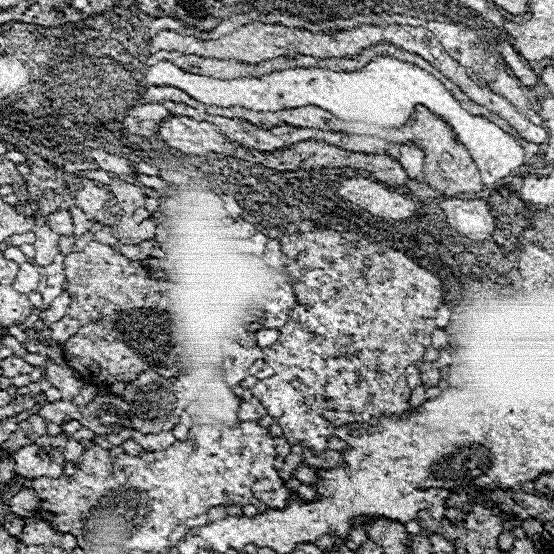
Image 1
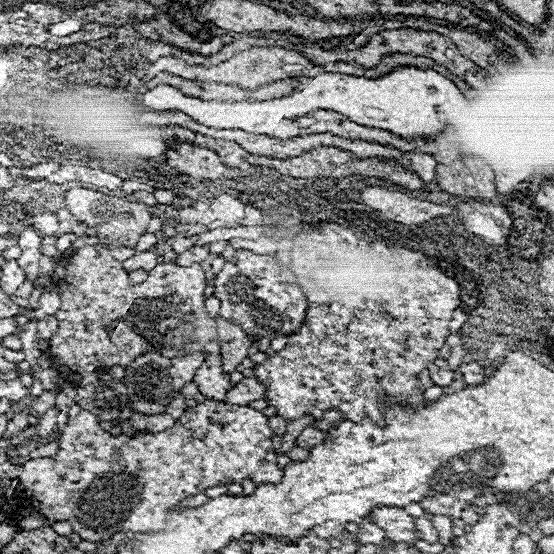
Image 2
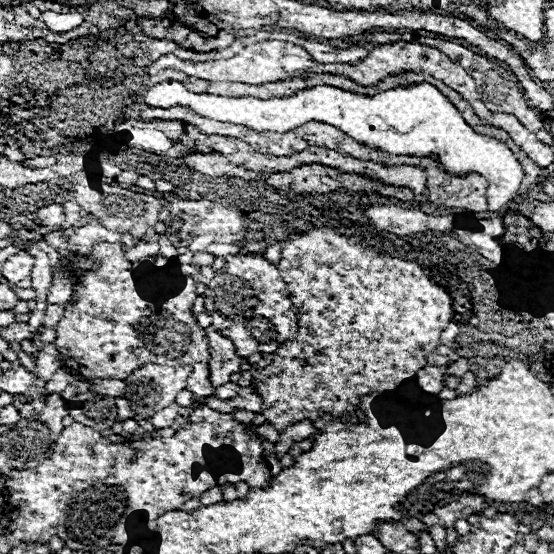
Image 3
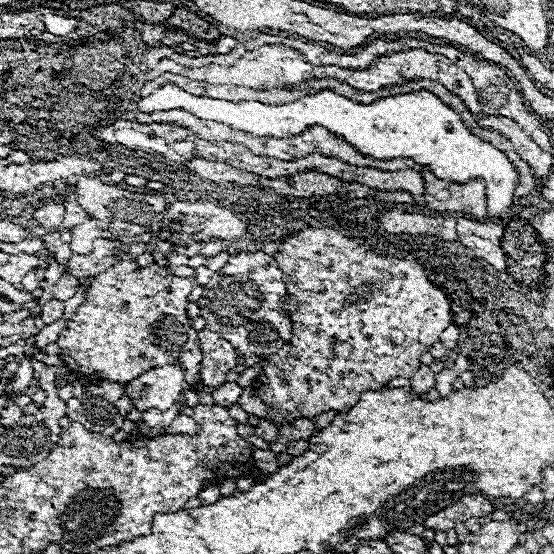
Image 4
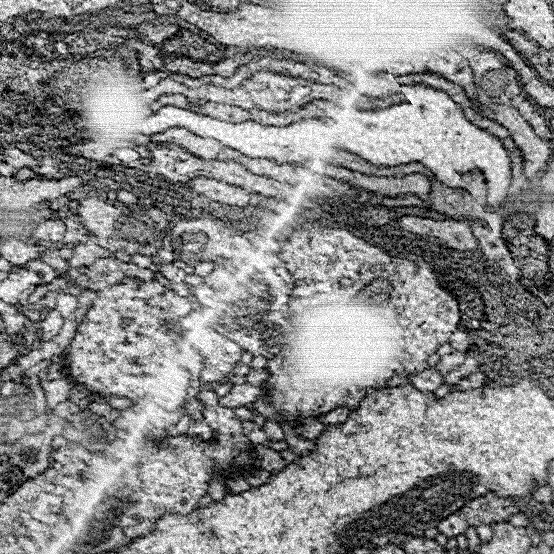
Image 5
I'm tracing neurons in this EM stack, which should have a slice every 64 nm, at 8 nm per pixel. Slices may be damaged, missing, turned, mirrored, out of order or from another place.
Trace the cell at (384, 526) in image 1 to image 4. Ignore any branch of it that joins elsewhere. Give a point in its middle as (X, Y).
(407, 547)

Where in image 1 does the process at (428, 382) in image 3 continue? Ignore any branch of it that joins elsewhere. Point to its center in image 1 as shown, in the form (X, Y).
(431, 375)

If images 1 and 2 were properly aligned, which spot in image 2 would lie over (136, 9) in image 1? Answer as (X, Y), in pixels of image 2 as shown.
(138, 28)

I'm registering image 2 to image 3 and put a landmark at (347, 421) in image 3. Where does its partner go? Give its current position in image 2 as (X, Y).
(354, 412)

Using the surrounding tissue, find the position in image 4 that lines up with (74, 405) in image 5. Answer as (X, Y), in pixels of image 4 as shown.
(74, 389)

